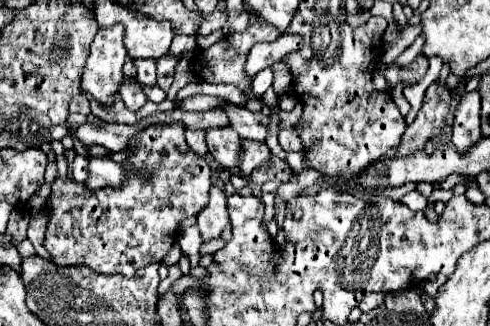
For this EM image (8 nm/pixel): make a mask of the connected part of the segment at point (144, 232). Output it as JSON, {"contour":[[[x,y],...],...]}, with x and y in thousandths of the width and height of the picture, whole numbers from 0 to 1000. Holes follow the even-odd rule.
{"contour":[[[369,377],[308,383],[267,433],[263,457],[271,463],[271,475],[255,494],[255,531],[263,555],[247,580],[186,586],[153,549],[129,555],[120,543],[108,561],[108,586],[96,617],[108,635],[108,660],[92,715],[92,764],[104,776],[112,813],[182,813],[182,825],[198,837],[247,837],[255,850],[271,850],[280,825],[308,807],[329,807],[361,733],[365,684],[382,666],[398,666],[422,629],[431,512],[418,488],[402,482],[386,457]],[[263,512],[276,512],[280,531],[267,531]],[[300,537],[312,537],[312,555],[300,555]]]}

